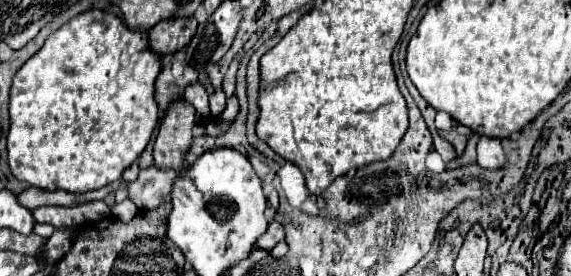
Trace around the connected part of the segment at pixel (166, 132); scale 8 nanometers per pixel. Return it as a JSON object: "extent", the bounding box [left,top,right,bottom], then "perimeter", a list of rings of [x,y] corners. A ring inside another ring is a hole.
{"extent":[154,97,196,169],"perimeter":[[[184,97],[174,99],[160,121],[160,131],[154,143],[156,167],[182,169],[184,153],[190,149],[194,137],[194,125],[196,109]]]}

